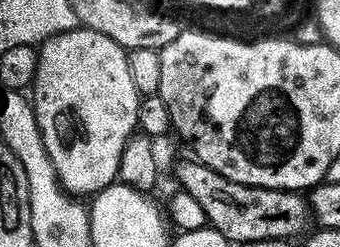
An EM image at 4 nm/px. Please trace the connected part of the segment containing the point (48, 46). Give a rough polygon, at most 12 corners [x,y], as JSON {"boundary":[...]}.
{"boundary":[[83,25],[39,44],[32,107],[60,186],[118,179],[141,94]]}

